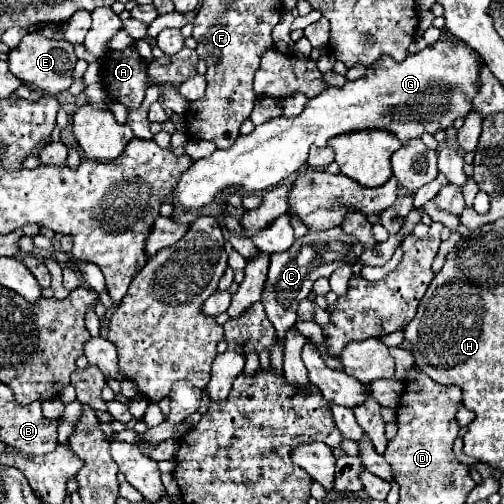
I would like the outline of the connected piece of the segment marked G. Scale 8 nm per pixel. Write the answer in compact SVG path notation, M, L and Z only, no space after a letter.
M436 42L430 48L430 66L428 46L416 54L408 54L402 62L380 58L360 80L346 82L344 88L326 88L322 94L310 98L300 116L278 116L256 126L252 134L238 136L232 148L216 150L208 158L194 162L176 182L174 196L182 206L198 210L232 186L266 190L296 172L306 162L312 144L326 146L330 138L348 132L386 130L402 142L420 138L422 134L444 132L456 118L464 118L472 110L472 98L480 84L478 68L482 58L464 42L458 46Z

